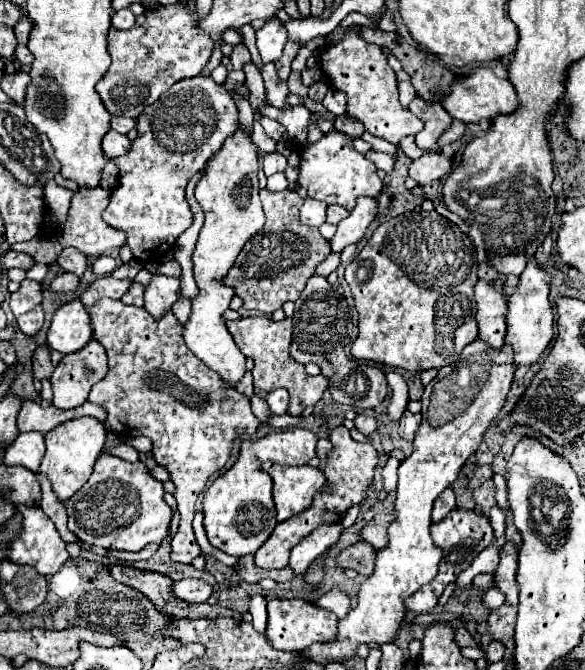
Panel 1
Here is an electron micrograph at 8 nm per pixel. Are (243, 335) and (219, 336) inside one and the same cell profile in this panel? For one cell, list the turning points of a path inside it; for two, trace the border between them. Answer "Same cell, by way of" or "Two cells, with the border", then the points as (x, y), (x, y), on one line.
Two cells, with the border (225, 320), (228, 332), (232, 335), (236, 346), (247, 357)

